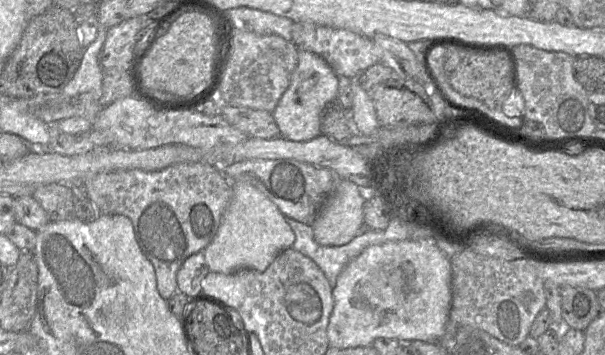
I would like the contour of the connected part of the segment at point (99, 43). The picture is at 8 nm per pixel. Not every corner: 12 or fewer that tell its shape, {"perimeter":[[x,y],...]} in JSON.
{"perimeter":[[99,24],[79,68],[62,90],[101,98],[104,70],[100,53],[108,28]]}

